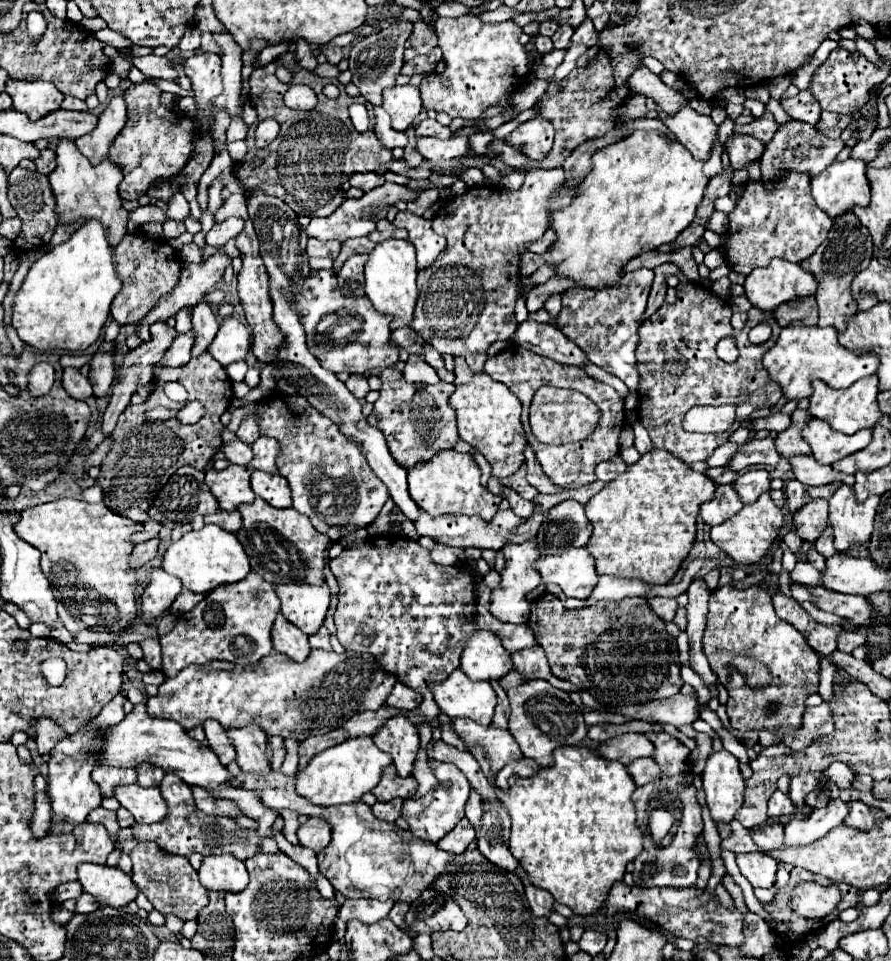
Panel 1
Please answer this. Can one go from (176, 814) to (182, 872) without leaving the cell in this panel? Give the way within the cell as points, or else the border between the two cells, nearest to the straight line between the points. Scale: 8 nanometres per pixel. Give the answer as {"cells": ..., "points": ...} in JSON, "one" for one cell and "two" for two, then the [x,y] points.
{"cells":"two","points":[[130,828],[136,842],[140,844],[157,844],[159,849],[166,854],[182,855],[189,858]]}

